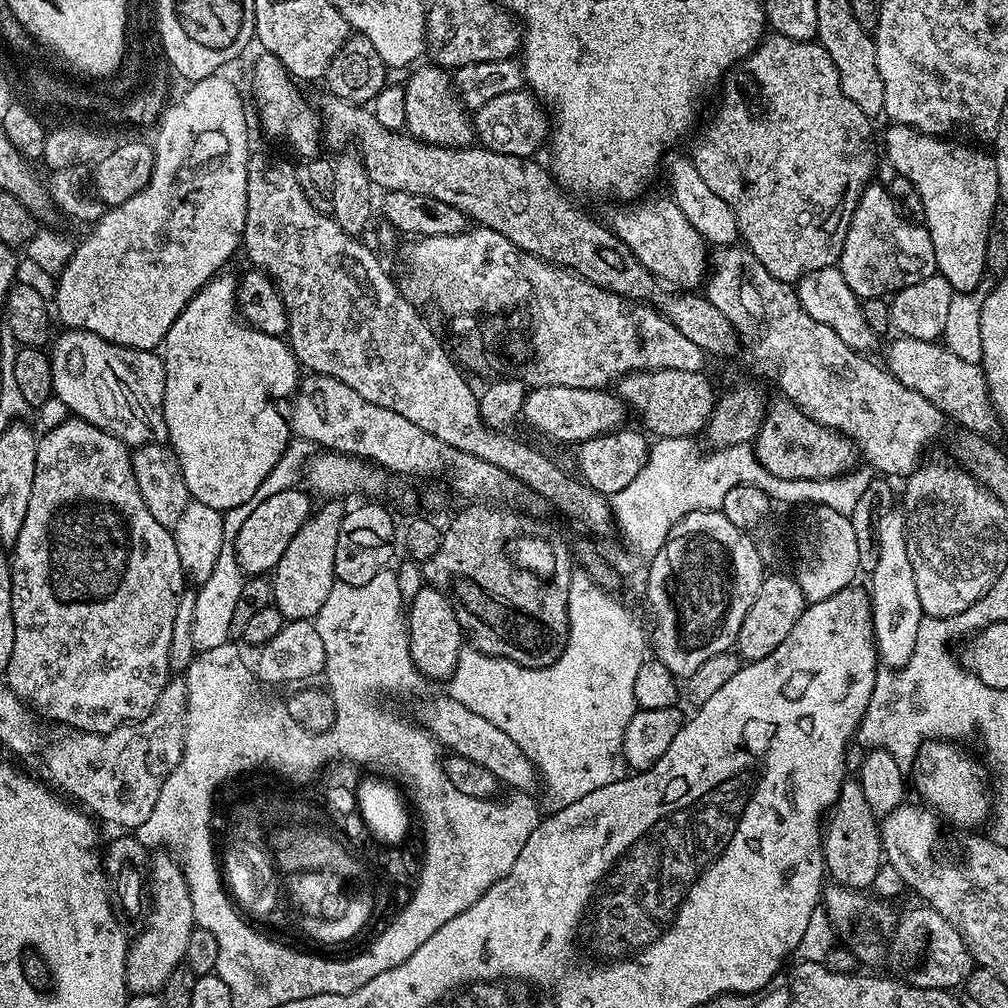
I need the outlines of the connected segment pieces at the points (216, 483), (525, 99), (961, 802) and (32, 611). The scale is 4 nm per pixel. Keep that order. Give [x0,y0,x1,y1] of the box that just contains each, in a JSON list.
[[162,274,302,514],[471,90,550,157],[910,740,990,830],[6,419,186,732]]

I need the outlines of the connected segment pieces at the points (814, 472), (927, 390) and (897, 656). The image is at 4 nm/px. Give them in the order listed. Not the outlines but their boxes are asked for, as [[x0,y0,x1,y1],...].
[[754,398,858,480],[882,335,1002,438],[870,511,925,670]]

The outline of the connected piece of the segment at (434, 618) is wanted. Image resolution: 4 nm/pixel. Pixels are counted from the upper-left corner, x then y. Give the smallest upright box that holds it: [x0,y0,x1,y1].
[406,586,466,681]

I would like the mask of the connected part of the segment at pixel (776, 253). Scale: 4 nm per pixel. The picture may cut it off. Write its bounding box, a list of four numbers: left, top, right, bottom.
[690,34,876,282]

